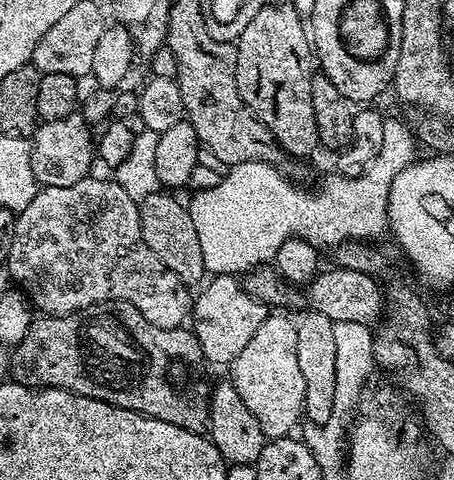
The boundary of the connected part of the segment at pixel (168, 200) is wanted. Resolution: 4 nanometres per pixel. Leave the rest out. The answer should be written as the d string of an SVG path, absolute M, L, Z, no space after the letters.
M156 192L140 201L139 223L141 224L141 232L145 239L145 244L149 245L149 248L156 253L157 258L171 272L176 273L177 278L182 280L183 283L188 286L194 286L197 283L197 285L200 285L207 273L204 268L204 252L201 251L201 242L198 239L197 228L194 227L193 218L189 214L187 206L167 194L170 193Z

